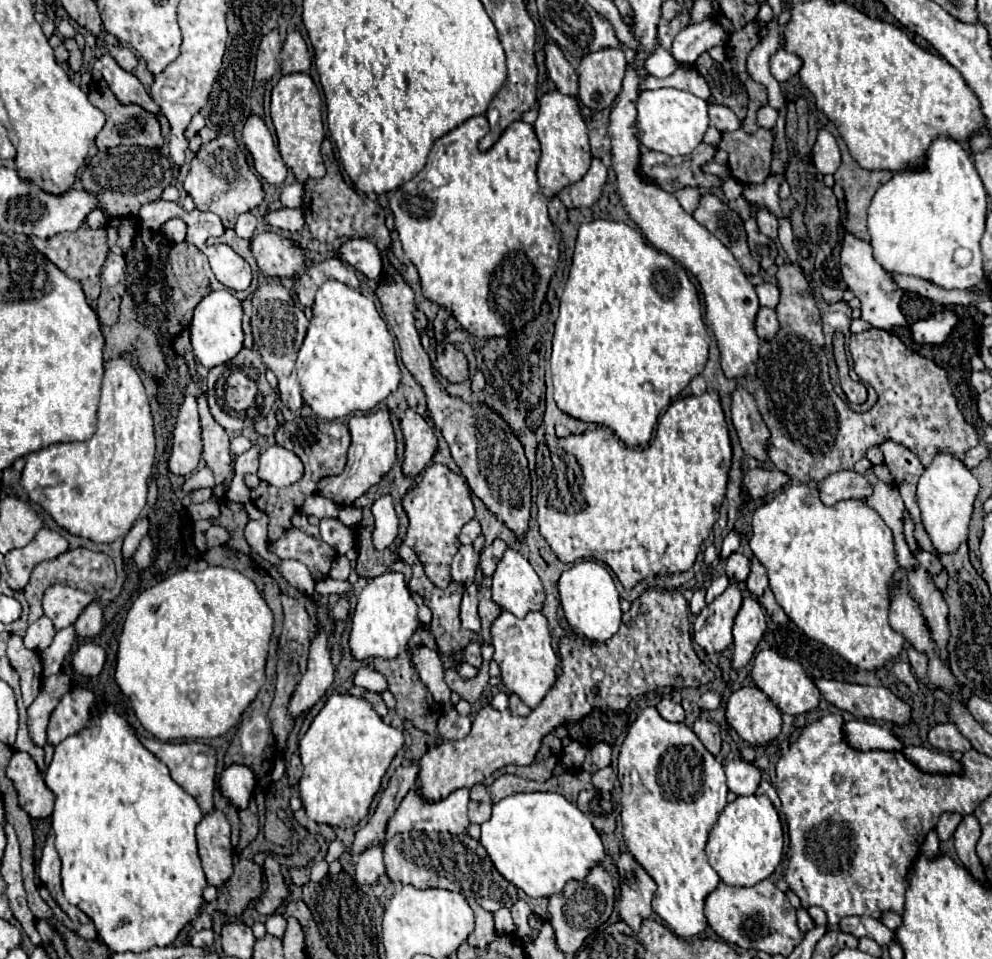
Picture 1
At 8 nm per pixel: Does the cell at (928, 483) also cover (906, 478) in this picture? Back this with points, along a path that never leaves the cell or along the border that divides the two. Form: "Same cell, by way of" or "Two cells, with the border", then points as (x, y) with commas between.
Two cells, with the border (926, 467), (917, 484), (916, 503), (919, 505), (921, 520), (931, 542)

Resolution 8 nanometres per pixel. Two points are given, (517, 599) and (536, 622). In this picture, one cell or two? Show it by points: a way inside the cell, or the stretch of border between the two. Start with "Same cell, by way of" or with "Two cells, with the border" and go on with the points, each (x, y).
Two cells, with the border (502, 611), (511, 612), (511, 614), (514, 614), (515, 616), (517, 616), (517, 618), (524, 618), (529, 612), (541, 611)

